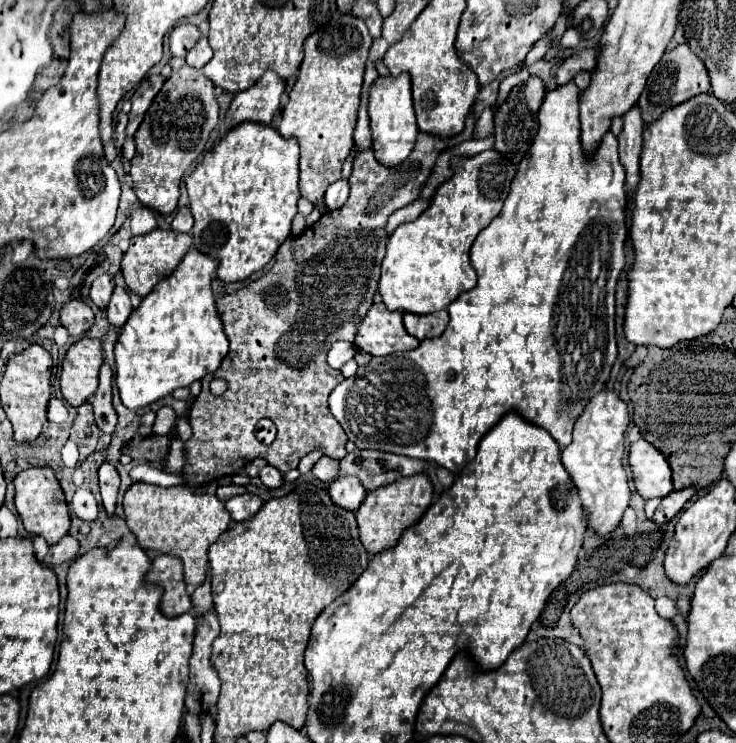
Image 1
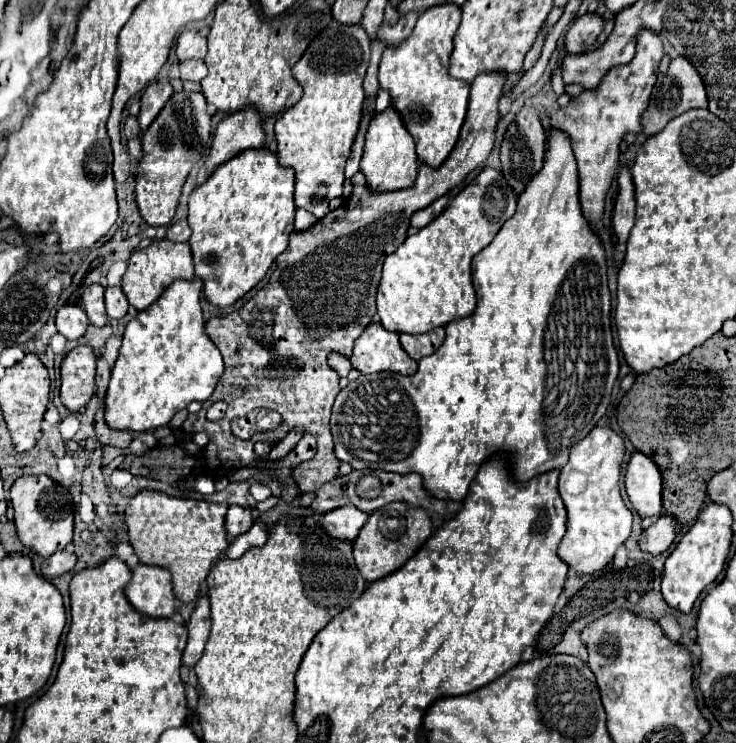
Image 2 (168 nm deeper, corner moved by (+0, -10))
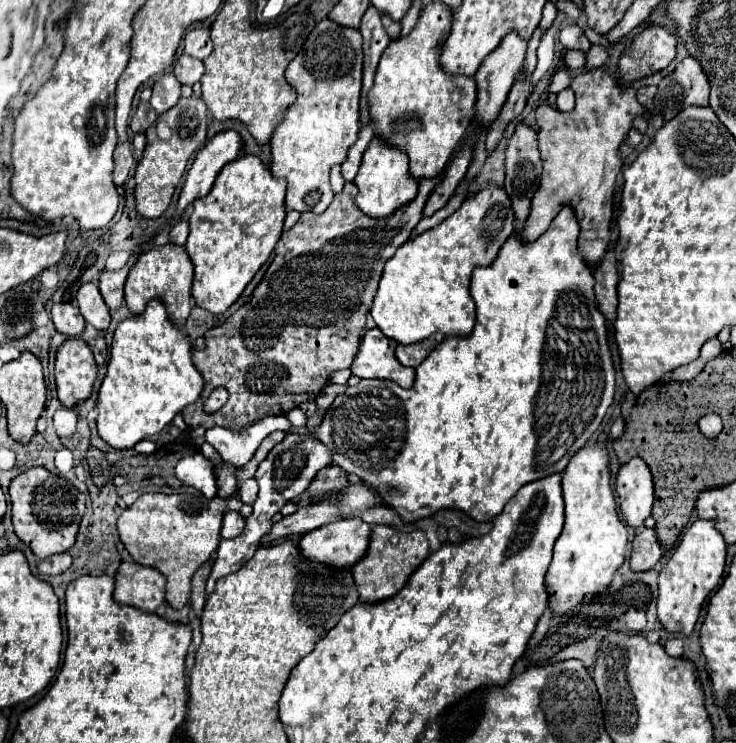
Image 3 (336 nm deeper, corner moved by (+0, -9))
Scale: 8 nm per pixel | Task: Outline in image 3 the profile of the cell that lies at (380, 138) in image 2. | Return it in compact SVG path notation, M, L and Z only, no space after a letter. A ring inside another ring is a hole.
M371 139L367 151L363 153L363 161L353 183L359 189L359 195L355 197L355 205L373 219L391 217L391 213L395 213L399 207L411 203L413 197L417 197L417 189L419 189L417 181L411 181L409 177L407 155L399 149L391 149L389 145L383 145L379 139Z

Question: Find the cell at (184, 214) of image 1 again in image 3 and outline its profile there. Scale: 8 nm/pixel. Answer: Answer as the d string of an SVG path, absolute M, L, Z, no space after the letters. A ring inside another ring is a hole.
M185 219L177 221L171 231L169 231L169 243L175 243L175 245L185 245L187 241L187 235L189 235L189 223Z

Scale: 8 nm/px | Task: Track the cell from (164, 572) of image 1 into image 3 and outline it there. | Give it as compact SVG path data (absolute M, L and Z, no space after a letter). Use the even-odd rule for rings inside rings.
M123 561L115 573L113 599L147 613L155 613L155 609L165 601L165 577L153 567Z

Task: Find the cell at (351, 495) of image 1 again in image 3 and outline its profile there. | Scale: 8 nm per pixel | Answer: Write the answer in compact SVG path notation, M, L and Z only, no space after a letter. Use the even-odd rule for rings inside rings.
M349 517L335 523L327 523L311 533L305 533L299 541L299 549L303 557L307 557L309 561L315 561L327 567L353 567L357 565L359 559L365 557L369 549L369 537L371 537L371 525L367 525L359 517Z

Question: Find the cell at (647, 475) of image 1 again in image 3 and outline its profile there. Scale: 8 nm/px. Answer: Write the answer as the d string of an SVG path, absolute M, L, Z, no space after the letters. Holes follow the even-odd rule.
M639 457L625 463L615 477L619 509L629 527L641 527L653 507L653 477Z

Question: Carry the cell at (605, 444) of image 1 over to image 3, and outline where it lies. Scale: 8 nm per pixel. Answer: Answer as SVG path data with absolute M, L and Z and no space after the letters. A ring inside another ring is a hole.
M605 435L593 447L579 449L565 473L563 473L563 497L565 497L565 527L555 541L553 561L545 575L545 587L549 593L549 611L553 615L565 615L587 597L599 597L611 585L615 571L625 561L627 527L619 519L615 497L609 483Z

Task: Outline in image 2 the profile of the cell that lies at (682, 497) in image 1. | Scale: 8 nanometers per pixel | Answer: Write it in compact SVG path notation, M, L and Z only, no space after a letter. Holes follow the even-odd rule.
M661 514L653 526L643 530L639 538L639 546L651 554L661 554L673 544L677 536L677 528L679 524L675 522L675 518L671 518L669 514Z

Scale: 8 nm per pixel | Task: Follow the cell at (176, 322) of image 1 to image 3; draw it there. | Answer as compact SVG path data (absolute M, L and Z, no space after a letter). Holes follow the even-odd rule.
M151 301L141 315L125 319L117 325L107 373L97 395L97 433L113 449L133 449L145 437L161 433L173 417L187 405L195 403L203 389L203 377L191 363L191 345L183 329L175 329L169 321L165 305Z

